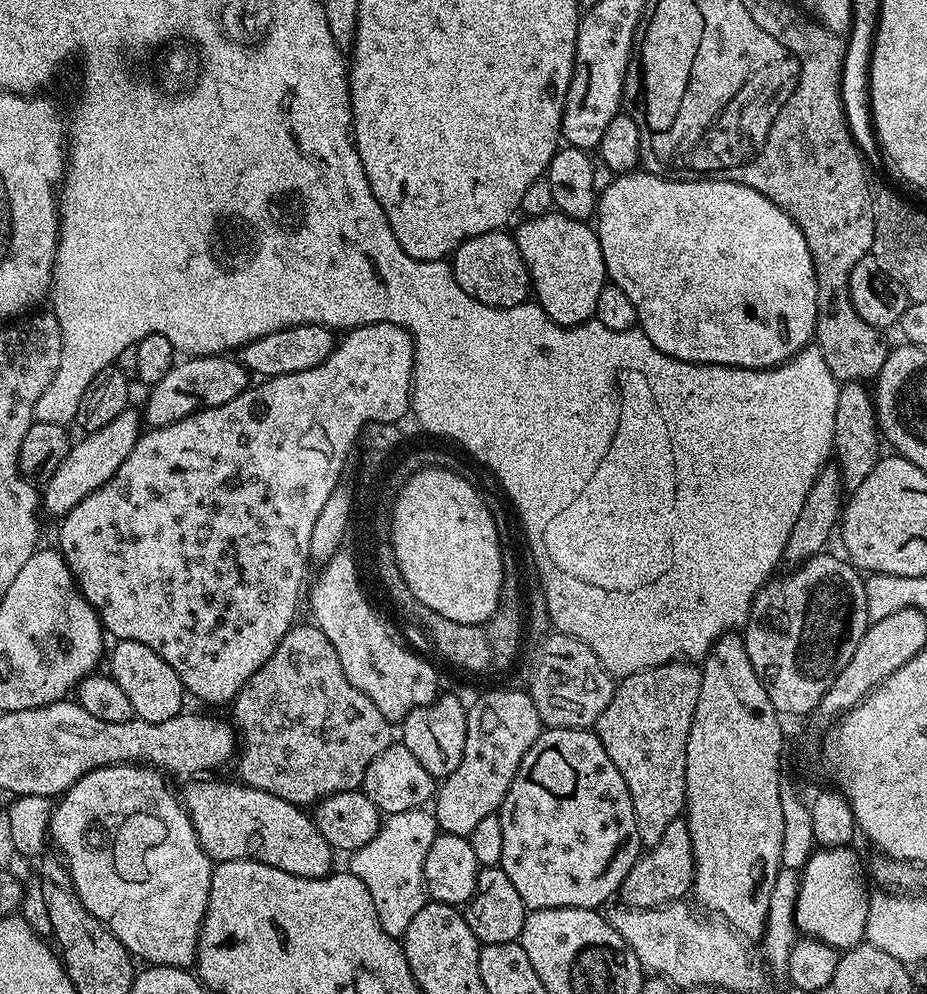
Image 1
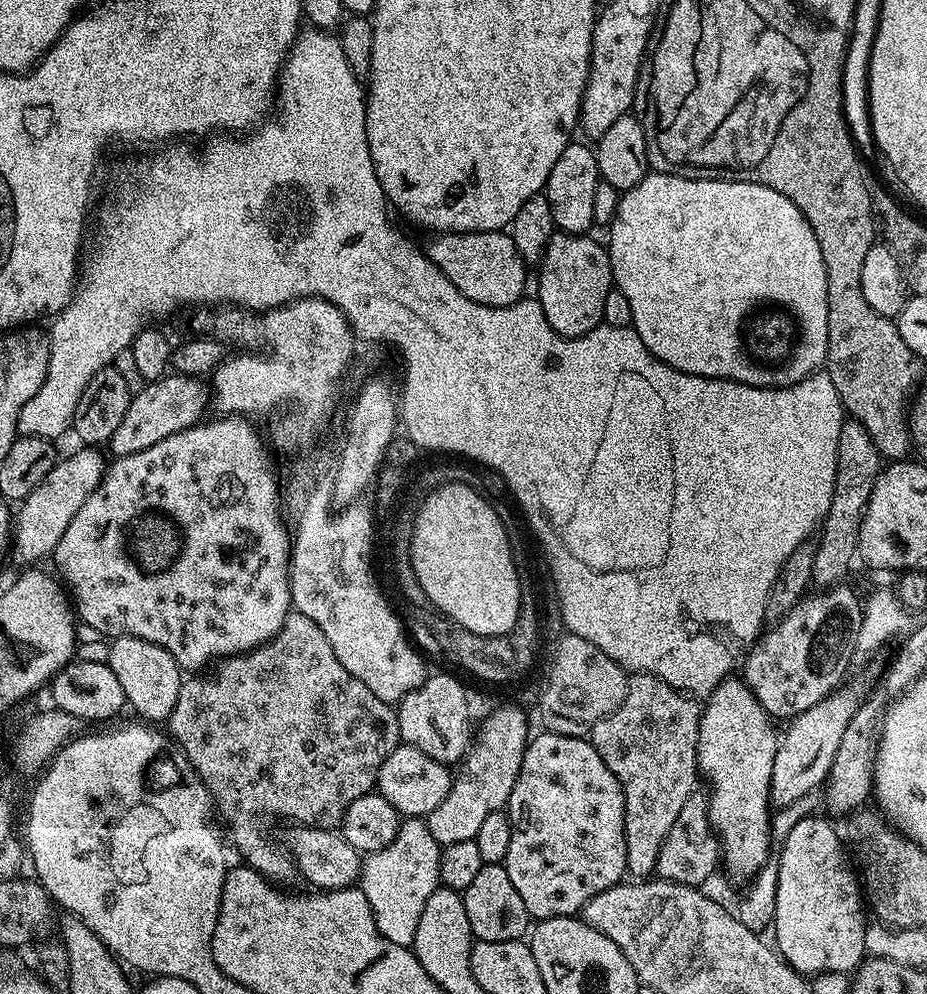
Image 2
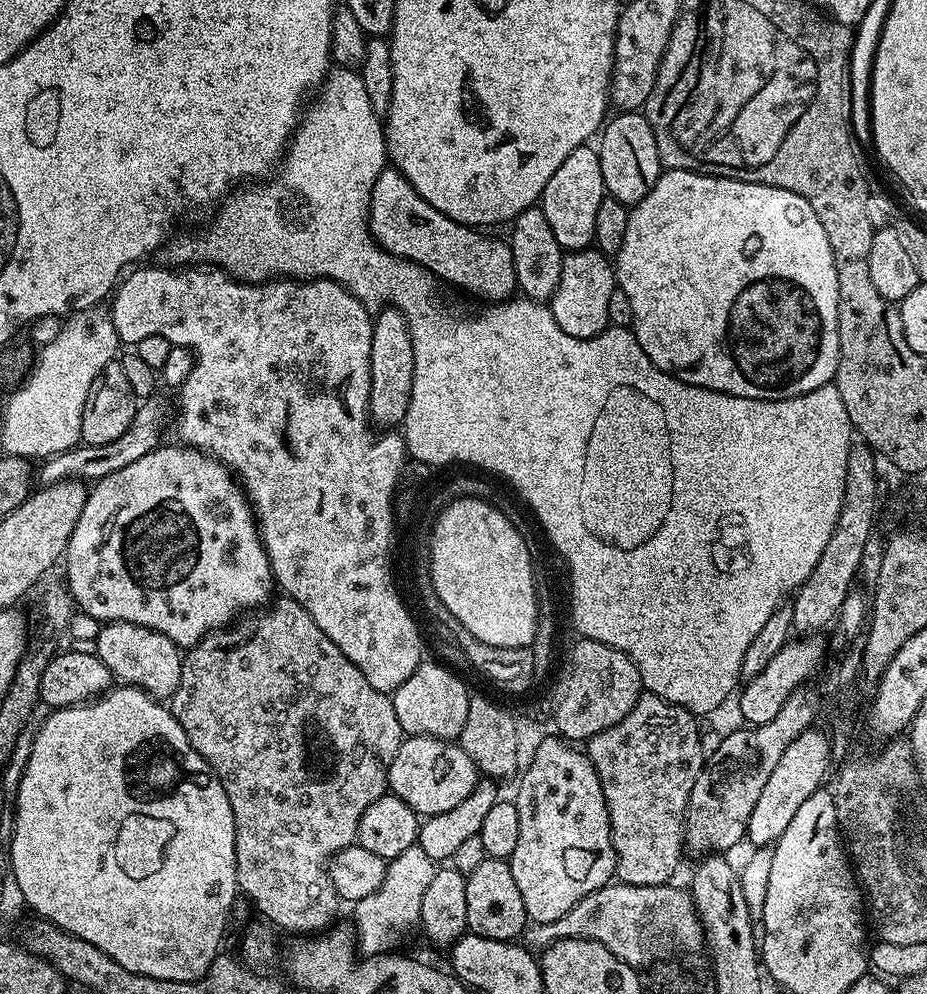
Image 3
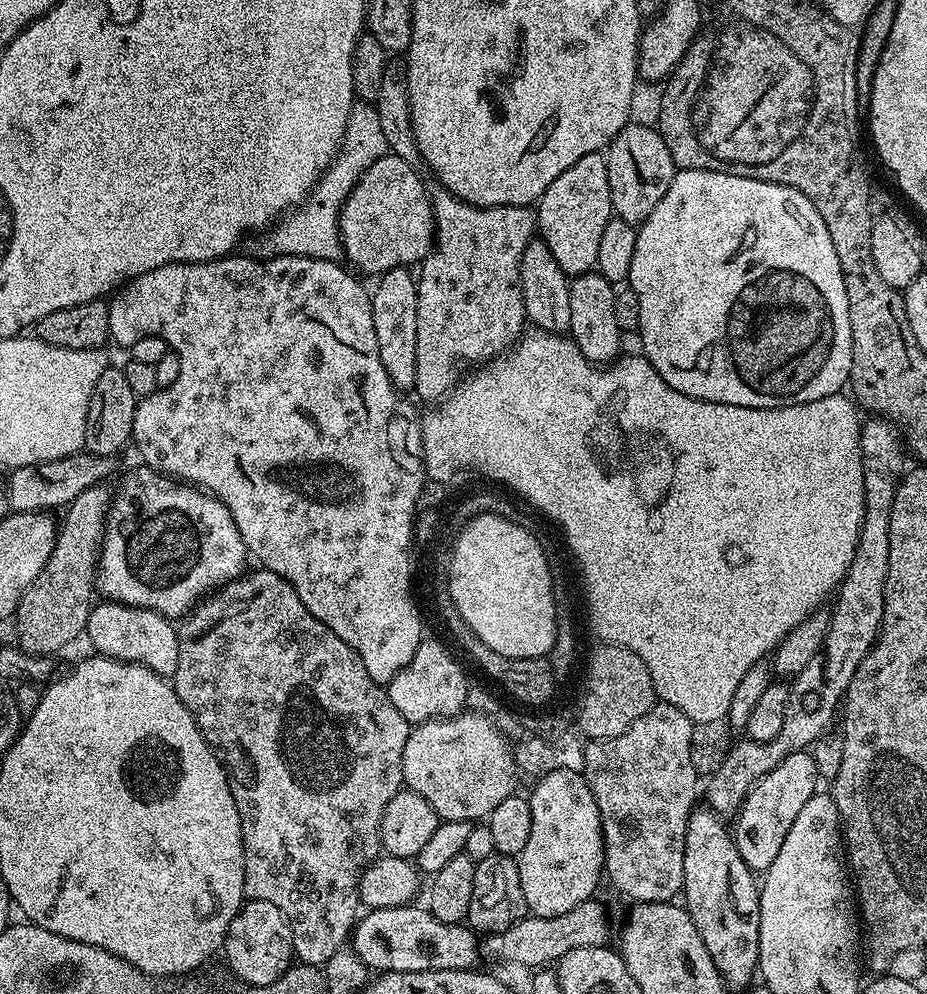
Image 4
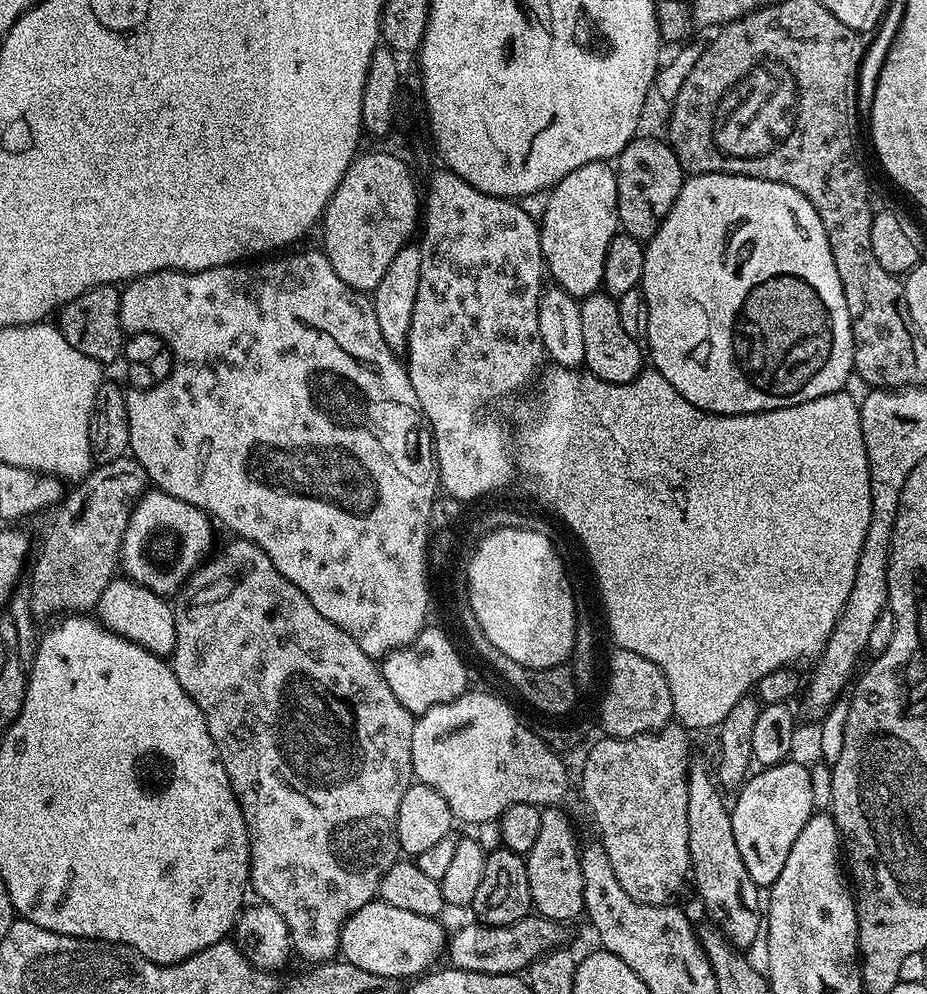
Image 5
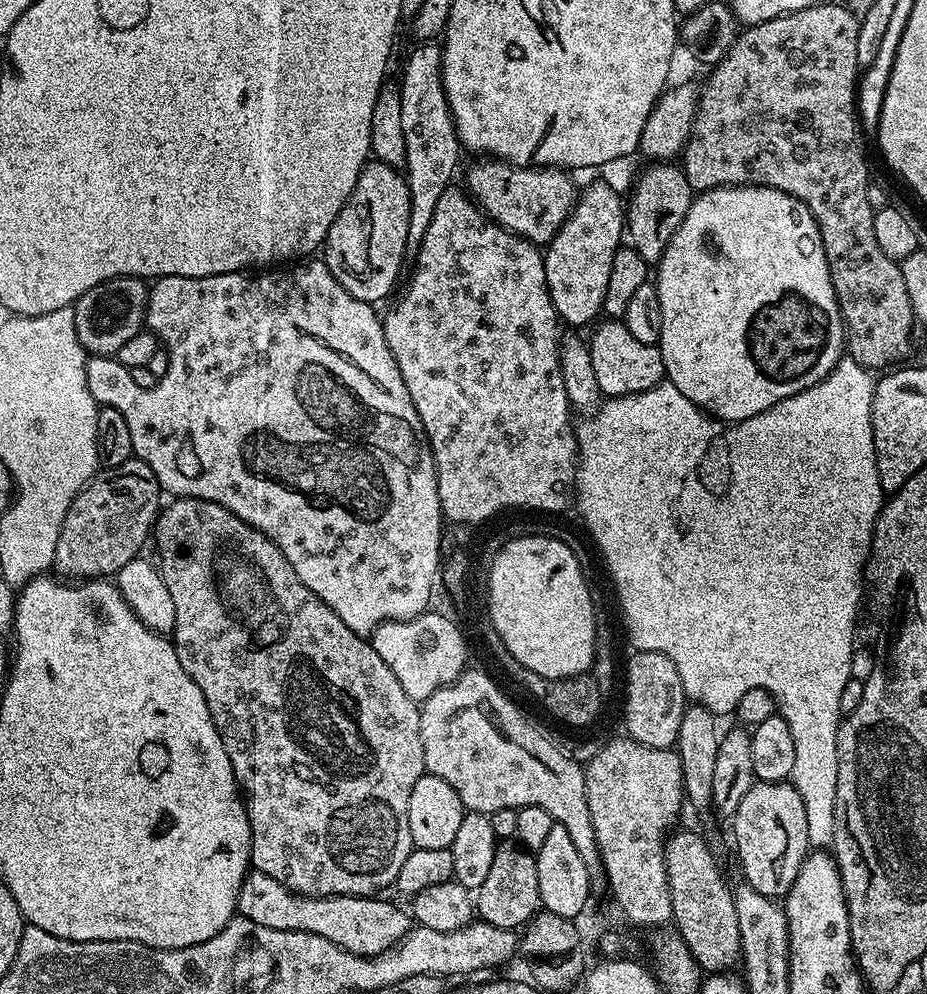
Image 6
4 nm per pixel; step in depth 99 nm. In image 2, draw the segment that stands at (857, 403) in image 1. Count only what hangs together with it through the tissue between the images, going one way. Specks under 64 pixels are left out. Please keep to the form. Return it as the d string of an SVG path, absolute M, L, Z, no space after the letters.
M845 419L842 426L842 434L838 434L838 466L834 478L834 498L830 498L830 510L824 516L824 523L818 529L818 537L815 541L816 553L814 554L814 574L812 583L817 589L823 590L841 583L840 580L848 572L848 567L858 556L858 534L862 530L862 518L866 506L870 502L870 494L874 490L874 482L880 477L882 471L882 457L874 438L870 438L866 426L862 426L857 420Z

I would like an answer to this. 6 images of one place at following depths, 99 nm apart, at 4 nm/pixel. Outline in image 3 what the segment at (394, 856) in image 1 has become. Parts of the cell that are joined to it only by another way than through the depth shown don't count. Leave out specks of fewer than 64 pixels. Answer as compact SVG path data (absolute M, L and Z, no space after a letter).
M413 846L402 850L398 858L388 861L386 878L382 878L382 886L370 894L370 898L362 898L355 901L356 942L359 951L364 956L379 956L387 953L392 944L392 939L399 932L408 932L419 925L422 914L422 898L426 895L426 889L430 886L430 878L434 878L437 861L431 860L419 846Z

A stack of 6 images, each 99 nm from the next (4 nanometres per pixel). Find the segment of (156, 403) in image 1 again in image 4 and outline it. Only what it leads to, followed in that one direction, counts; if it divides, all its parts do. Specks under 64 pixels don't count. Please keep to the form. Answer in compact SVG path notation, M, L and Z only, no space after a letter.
M81 450L66 458L13 467L12 477L6 480L9 509L12 512L48 512L52 508L63 510L74 502L78 494L82 494L82 490L107 481L107 476L112 472L112 463L113 457Z

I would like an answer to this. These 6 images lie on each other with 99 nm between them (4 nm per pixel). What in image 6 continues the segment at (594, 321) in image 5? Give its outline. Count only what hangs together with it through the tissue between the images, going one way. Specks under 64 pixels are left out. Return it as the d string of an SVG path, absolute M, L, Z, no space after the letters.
M601 319L592 330L588 353L590 362L594 366L594 375L598 377L598 386L605 397L638 394L642 390L650 390L665 379L664 363L659 347L638 342L634 334L626 330L623 319Z

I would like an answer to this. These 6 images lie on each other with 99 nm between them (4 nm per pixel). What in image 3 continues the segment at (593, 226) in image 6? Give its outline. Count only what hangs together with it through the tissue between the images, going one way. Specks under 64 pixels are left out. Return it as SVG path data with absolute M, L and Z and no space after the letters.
M595 147L574 150L574 154L569 154L566 162L554 170L550 182L546 182L546 190L540 195L538 207L546 214L546 222L550 222L550 230L554 230L554 238L558 238L558 246L565 253L593 247L594 221L605 195L602 162Z

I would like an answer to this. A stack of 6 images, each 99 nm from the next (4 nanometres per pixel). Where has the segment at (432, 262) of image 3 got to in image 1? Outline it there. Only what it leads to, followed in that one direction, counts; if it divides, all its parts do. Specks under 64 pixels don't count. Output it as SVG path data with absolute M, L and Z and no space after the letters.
M497 230L464 240L456 245L450 263L454 278L466 295L491 308L518 306L525 303L532 292L532 279L528 267L511 231Z

